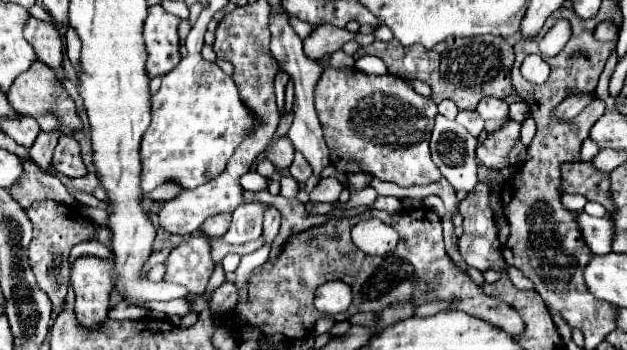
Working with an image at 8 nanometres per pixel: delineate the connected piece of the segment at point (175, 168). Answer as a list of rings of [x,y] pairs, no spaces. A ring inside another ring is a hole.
[[[190,52],[180,60],[180,64],[162,78],[162,86],[156,94],[152,94],[152,122],[142,136],[140,142],[140,186],[144,194],[150,194],[164,180],[180,180],[184,188],[196,188],[220,172],[224,172],[226,162],[236,152],[240,142],[244,142],[256,126],[256,114],[244,100],[240,100],[238,88],[230,76],[226,76],[216,62],[208,62],[200,56],[200,52]]]

